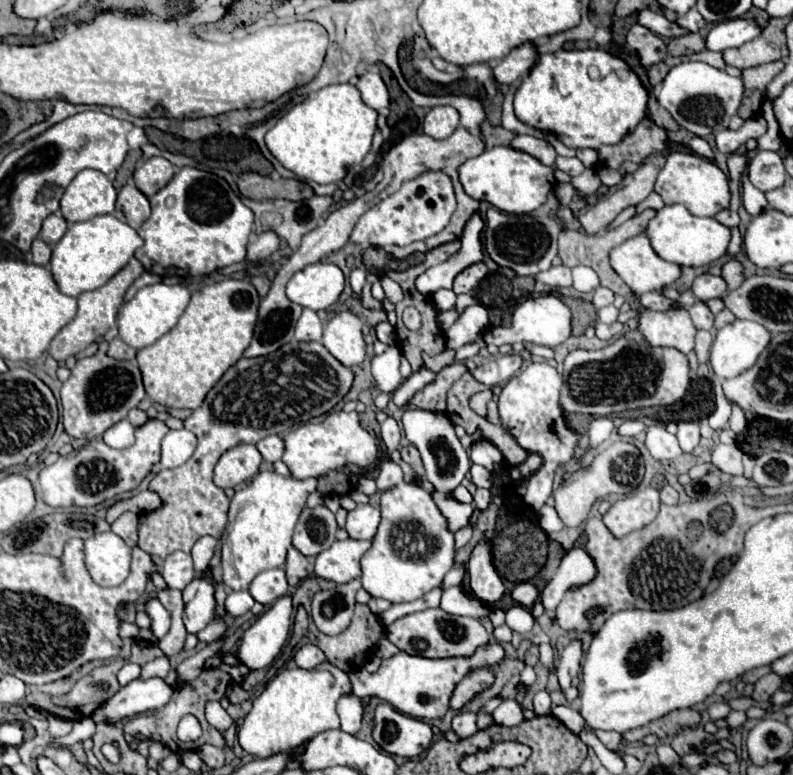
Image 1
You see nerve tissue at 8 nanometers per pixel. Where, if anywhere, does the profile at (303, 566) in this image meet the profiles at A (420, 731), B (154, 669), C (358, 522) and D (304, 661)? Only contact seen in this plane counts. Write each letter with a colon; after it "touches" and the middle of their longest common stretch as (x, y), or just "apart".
A: apart
B: apart
C: apart
D: apart

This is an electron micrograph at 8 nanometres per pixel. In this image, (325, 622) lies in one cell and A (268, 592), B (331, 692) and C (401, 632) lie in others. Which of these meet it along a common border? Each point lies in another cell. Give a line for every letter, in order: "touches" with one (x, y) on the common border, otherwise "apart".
A: apart
B: apart
C: apart

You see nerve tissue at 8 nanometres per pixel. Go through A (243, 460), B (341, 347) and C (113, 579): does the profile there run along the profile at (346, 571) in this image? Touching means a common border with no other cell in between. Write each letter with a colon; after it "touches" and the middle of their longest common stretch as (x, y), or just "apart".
A: apart
B: apart
C: apart

